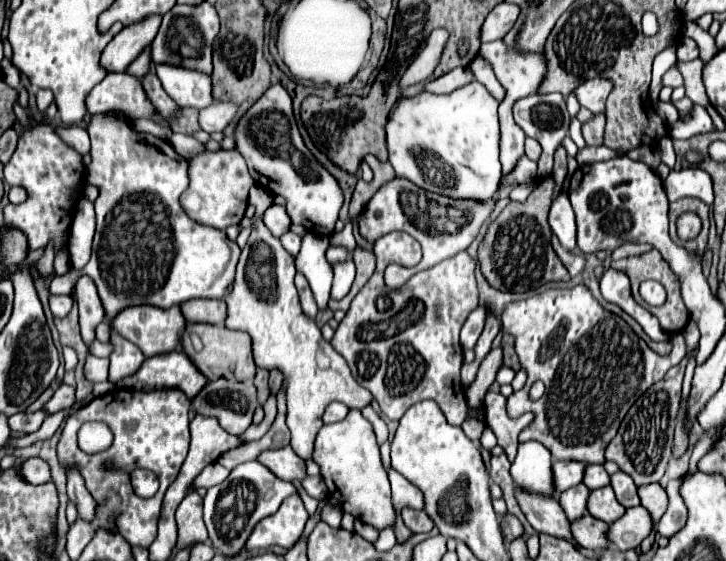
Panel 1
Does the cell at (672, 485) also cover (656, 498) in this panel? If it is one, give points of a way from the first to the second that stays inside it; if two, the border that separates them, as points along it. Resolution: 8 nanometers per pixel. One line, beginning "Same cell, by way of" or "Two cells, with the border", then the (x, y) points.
Two cells, with the border (656, 526), (659, 523), (659, 520), (663, 517), (665, 510), (667, 509), (668, 498), (664, 488)

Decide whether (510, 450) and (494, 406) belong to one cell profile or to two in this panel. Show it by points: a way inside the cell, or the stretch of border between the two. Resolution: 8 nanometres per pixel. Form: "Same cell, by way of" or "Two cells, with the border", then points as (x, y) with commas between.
Same cell, by way of (501, 429)

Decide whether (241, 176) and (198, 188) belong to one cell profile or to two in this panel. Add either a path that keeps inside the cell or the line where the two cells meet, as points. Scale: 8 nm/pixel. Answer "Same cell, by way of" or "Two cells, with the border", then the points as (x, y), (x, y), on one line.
Same cell, by way of (221, 192)

